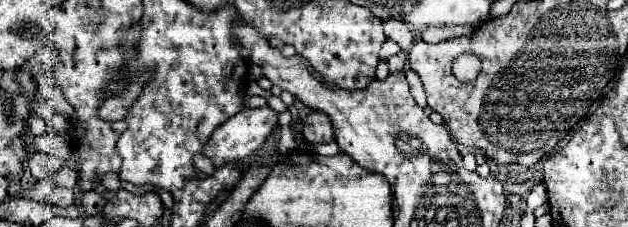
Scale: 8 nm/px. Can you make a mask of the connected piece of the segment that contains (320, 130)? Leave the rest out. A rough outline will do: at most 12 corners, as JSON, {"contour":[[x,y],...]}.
{"contour":[[323,112],[305,118],[303,136],[311,144],[335,142]]}

